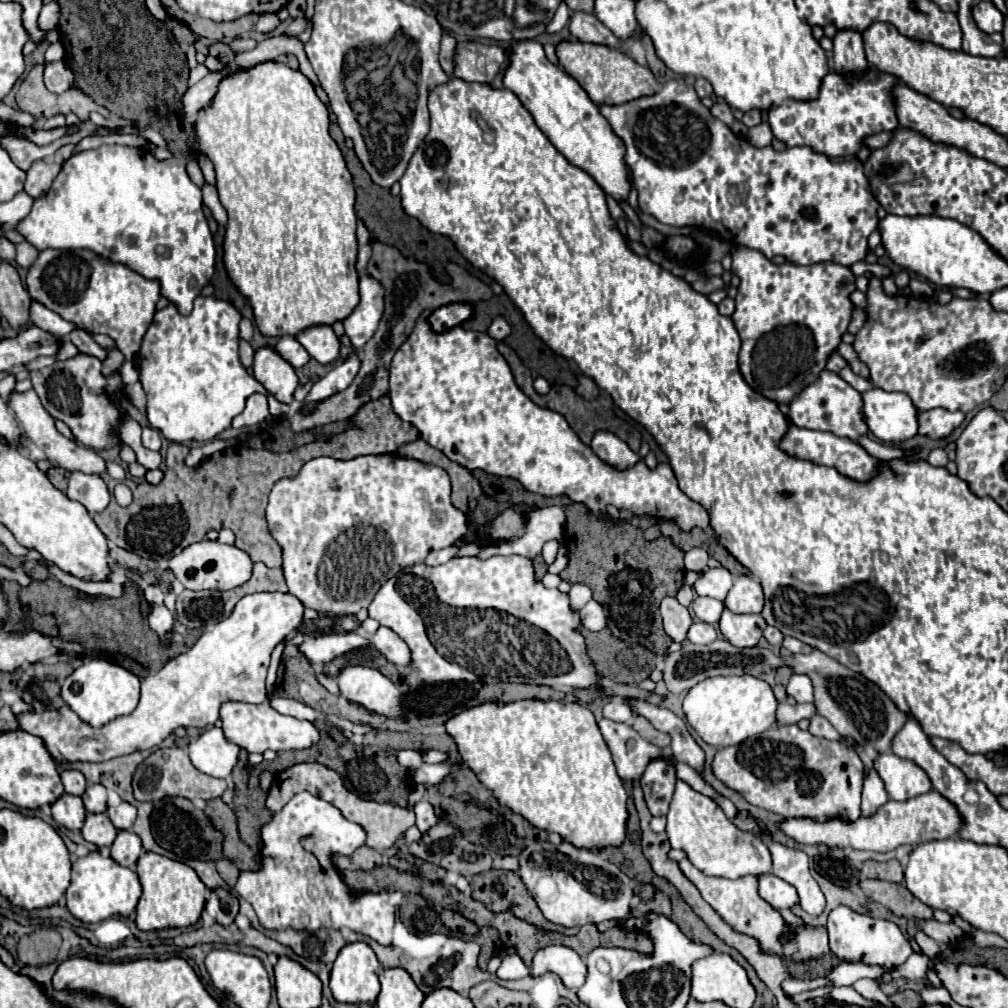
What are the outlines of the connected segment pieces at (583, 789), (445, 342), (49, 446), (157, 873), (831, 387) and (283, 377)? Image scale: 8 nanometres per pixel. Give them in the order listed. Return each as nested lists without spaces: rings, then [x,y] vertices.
[[[514,701],[506,705],[484,703],[458,713],[446,723],[446,731],[458,745],[458,755],[476,773],[500,805],[522,815],[534,827],[558,833],[562,841],[588,851],[620,847],[626,839],[626,789],[616,773],[610,749],[596,725],[592,711],[566,701]]]
[[[416,323],[392,359],[388,397],[392,401],[392,411],[402,421],[412,423],[430,447],[442,451],[450,461],[466,469],[482,469],[490,475],[516,479],[526,491],[538,495],[568,495],[572,501],[584,503],[594,513],[604,513],[608,505],[614,505],[616,509],[626,509],[632,515],[648,515],[656,521],[674,521],[682,531],[692,531],[694,527],[704,531],[712,529],[708,511],[704,505],[694,503],[682,493],[668,461],[650,469],[640,459],[632,467],[616,469],[598,459],[592,449],[578,439],[560,413],[534,405],[516,387],[506,359],[498,353],[496,341],[486,333],[466,331],[460,325],[436,333],[428,323]]]
[[[30,389],[26,393],[12,393],[10,395],[10,407],[14,409],[14,415],[18,419],[18,423],[22,425],[24,429],[24,435],[38,447],[42,449],[42,453],[46,455],[46,459],[50,459],[54,465],[58,467],[64,467],[66,471],[74,473],[74,471],[82,471],[82,473],[88,473],[88,475],[100,475],[102,479],[106,479],[106,461],[94,453],[92,449],[88,447],[82,447],[82,445],[76,445],[76,441],[72,439],[66,439],[64,435],[60,435],[54,427],[54,419],[52,415],[42,407],[38,395]]]
[[[146,851],[136,863],[136,873],[144,889],[136,909],[136,927],[140,931],[182,929],[198,923],[206,903],[206,885],[198,879],[192,867]]]
[[[822,371],[814,383],[804,387],[796,399],[790,403],[788,421],[796,427],[804,429],[818,429],[818,431],[830,431],[838,437],[848,437],[856,441],[860,435],[866,435],[866,423],[862,419],[862,399],[856,389],[852,389],[844,379],[840,379],[832,371]]]
[[[262,347],[256,351],[252,377],[262,383],[274,399],[280,403],[292,403],[294,391],[298,387],[298,377],[288,361],[284,361],[274,349]]]

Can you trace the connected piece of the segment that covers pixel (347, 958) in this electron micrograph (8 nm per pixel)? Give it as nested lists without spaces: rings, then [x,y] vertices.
[[[358,941],[344,945],[330,971],[332,997],[338,1003],[372,1005],[380,993],[380,969],[380,961],[366,943]]]

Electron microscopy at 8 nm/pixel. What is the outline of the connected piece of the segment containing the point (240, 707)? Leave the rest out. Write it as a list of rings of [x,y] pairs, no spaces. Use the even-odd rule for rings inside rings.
[[[228,701],[222,703],[220,707],[220,719],[222,719],[224,737],[248,753],[264,753],[266,749],[296,751],[296,749],[308,749],[320,741],[320,731],[316,729],[314,723],[296,717],[286,717],[276,709],[272,709],[270,703],[248,705],[240,701]]]

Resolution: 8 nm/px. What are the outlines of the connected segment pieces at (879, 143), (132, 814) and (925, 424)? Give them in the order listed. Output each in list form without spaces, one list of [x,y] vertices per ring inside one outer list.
[[[884,131],[884,133],[880,133],[880,135],[870,135],[868,139],[864,139],[864,145],[870,147],[870,149],[880,149],[880,147],[884,147],[888,141],[890,141],[890,135]]]
[[[122,801],[118,807],[110,807],[106,813],[118,831],[130,831],[136,819],[136,809],[126,801]]]
[[[932,409],[918,415],[918,435],[928,437],[934,441],[946,439],[956,427],[962,425],[966,419],[966,413],[962,411],[944,411],[944,409]]]

